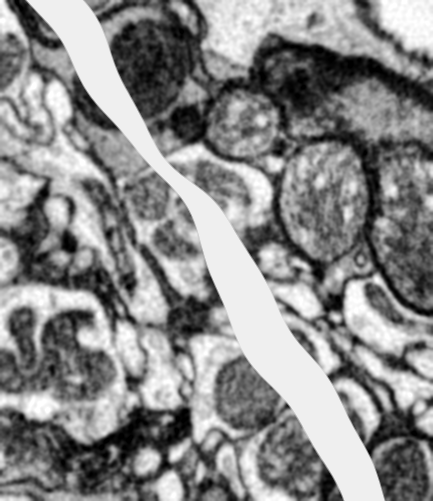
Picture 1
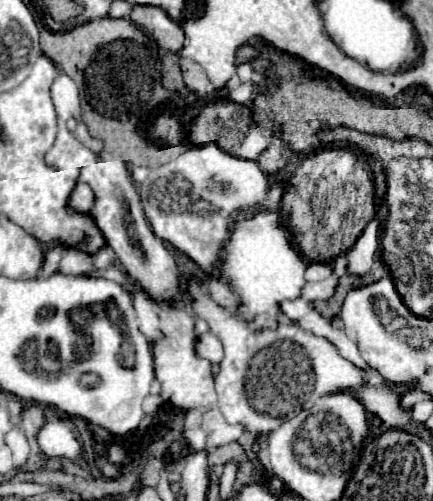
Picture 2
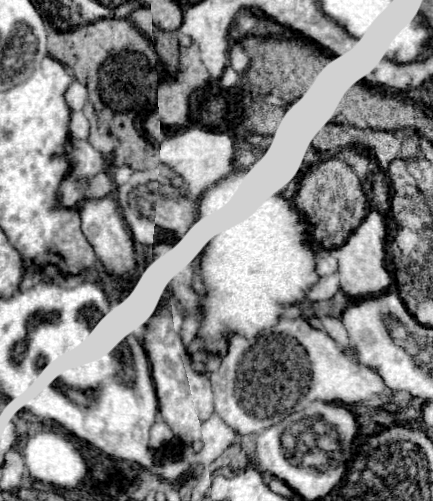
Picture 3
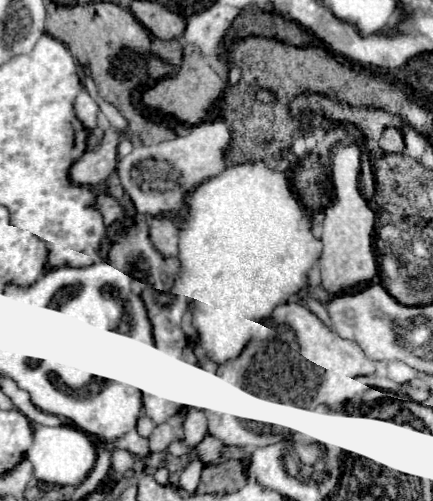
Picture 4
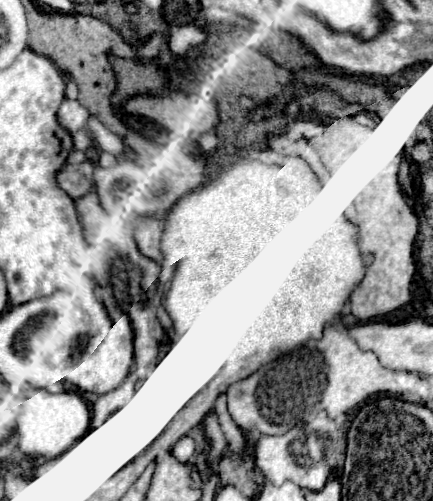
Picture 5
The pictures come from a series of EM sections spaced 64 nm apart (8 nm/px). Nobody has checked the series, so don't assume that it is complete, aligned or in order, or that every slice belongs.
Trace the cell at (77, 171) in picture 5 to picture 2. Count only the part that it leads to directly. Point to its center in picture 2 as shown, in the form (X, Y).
(84, 198)

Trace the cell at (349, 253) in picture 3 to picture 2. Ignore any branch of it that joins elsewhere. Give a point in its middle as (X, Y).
(359, 261)

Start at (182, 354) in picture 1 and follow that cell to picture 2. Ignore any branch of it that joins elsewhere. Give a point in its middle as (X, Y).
(211, 349)

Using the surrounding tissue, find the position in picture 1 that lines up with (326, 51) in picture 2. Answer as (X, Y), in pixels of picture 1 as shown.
(358, 36)

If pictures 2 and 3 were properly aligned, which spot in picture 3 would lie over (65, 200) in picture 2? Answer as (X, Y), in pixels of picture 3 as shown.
(43, 202)

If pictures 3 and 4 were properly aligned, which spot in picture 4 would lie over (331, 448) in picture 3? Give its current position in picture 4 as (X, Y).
(330, 465)

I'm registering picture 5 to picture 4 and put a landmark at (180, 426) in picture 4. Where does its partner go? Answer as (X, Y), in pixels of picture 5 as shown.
(202, 410)

